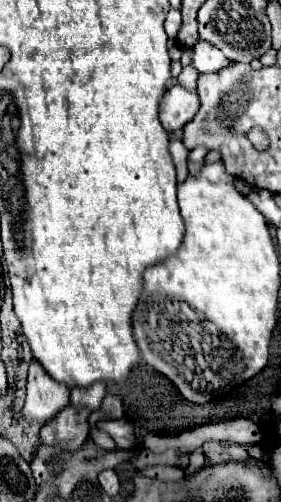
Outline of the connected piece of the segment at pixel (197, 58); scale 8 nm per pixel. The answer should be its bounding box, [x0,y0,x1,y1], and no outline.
[193,41,231,73]

